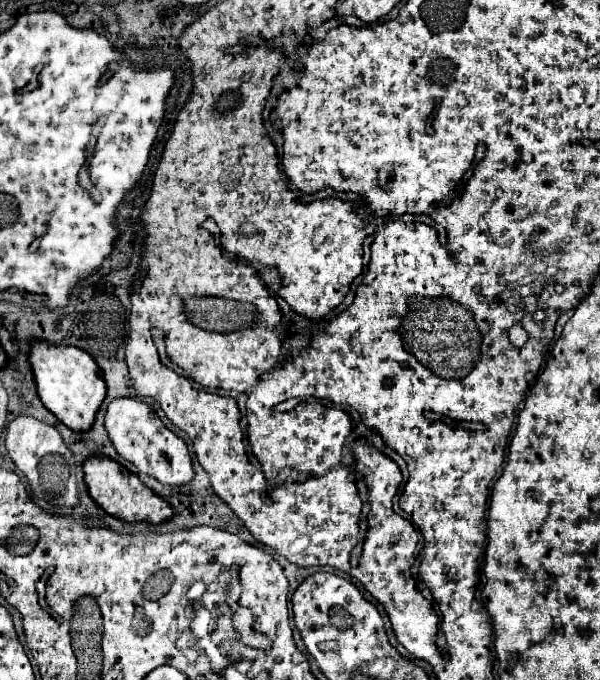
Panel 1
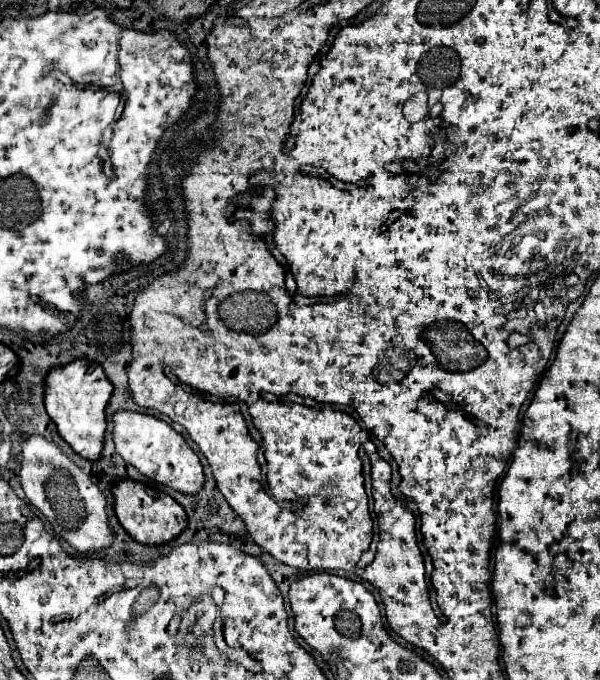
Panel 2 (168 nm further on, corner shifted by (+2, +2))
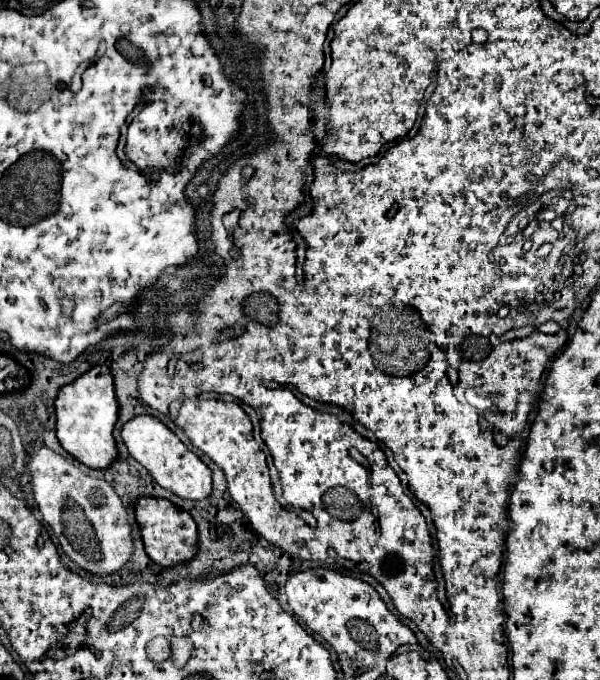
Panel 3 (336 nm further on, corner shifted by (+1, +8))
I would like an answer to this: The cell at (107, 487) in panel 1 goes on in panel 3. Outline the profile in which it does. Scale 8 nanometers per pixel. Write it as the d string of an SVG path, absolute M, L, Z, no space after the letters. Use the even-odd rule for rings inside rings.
M141 496L135 504L135 520L145 544L145 552L149 558L159 566L175 566L179 562L185 562L195 556L197 552L197 524L193 518L171 504L165 498L153 498L153 496Z

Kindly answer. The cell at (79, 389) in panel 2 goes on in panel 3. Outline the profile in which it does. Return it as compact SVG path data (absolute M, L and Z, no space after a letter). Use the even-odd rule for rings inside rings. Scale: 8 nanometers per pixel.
M93 366L71 384L57 392L57 438L61 446L89 468L107 468L117 458L113 426L117 422L117 398L113 392L113 376L107 366Z

